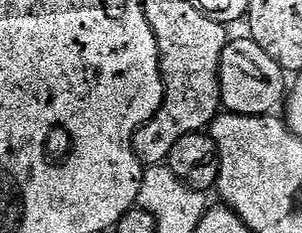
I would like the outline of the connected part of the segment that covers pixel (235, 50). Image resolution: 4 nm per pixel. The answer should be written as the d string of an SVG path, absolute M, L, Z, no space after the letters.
M250 38L229 39L220 63L220 102L233 116L267 116L275 113L286 100L286 73L258 42Z

